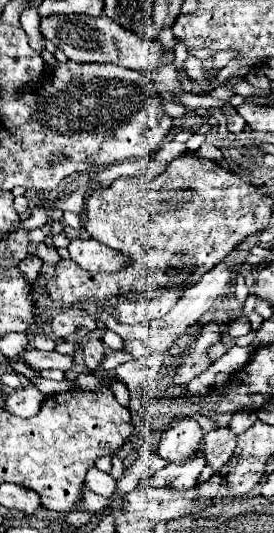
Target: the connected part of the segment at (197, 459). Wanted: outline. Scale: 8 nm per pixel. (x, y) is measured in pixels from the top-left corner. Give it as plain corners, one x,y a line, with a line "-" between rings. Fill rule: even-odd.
203,450
197,452
189,462
185,464
167,464
163,470
159,470
155,476
151,476
147,482
141,482
141,488
175,488
175,490
187,490
197,484
197,476
205,466
205,454

